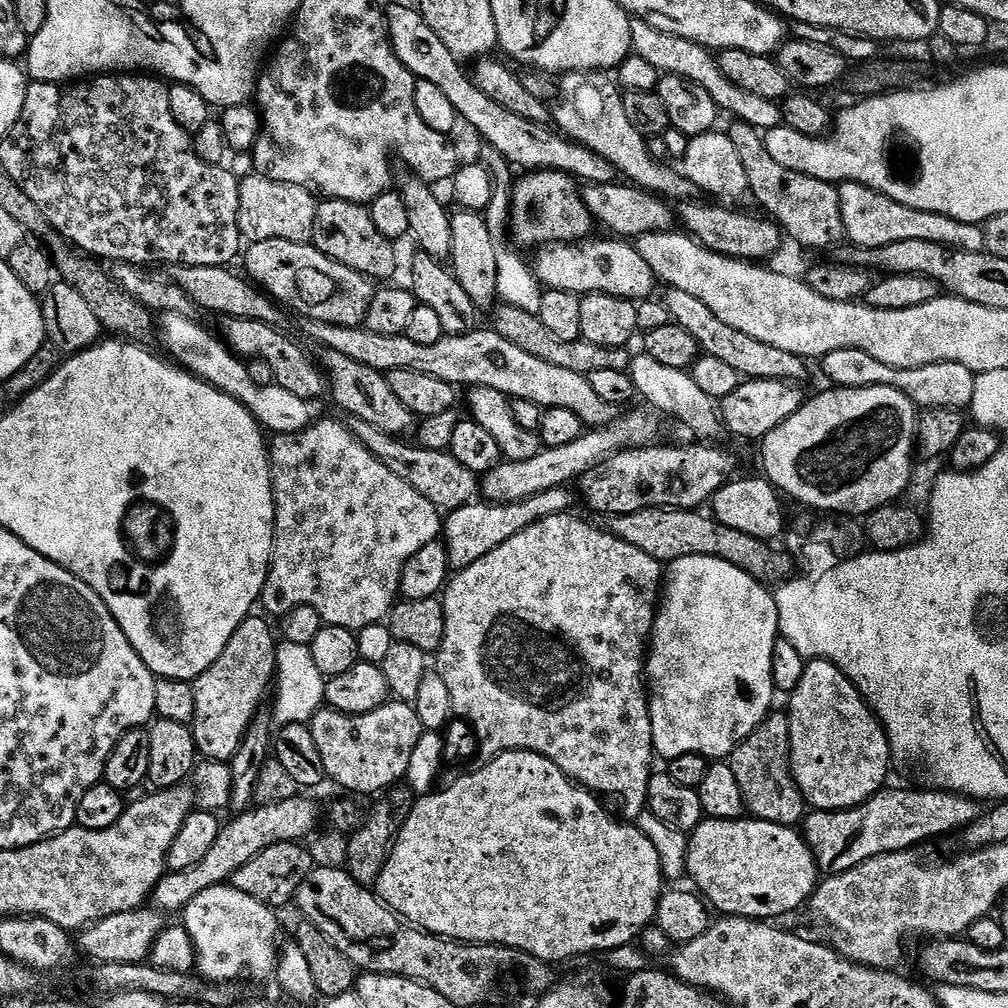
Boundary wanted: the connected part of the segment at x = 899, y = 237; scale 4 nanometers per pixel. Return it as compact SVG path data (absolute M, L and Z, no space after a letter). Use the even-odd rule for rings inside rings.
M844 181L837 185L839 206L842 209L842 220L847 241L857 248L880 249L891 242L904 242L921 239L926 242L937 242L948 248L957 248L962 252L978 253L985 251L985 236L981 225L958 222L937 212L920 211L917 208L902 206L893 199L886 198L873 188L861 183Z

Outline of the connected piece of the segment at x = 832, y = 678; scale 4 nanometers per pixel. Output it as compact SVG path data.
M810 660L804 665L804 673L802 674L802 682L798 682L798 686L790 694L792 705L786 708L788 717L788 725L790 726L790 750L792 751L792 776L796 780L796 785L800 787L805 801L813 809L822 812L840 812L843 808L857 808L859 804L864 804L870 797L875 796L877 792L885 787L884 779L888 776L888 763L893 763L892 747L888 744L888 734L884 730L883 724L876 719L875 712L868 706L868 701L864 699L855 686L853 686L846 674L842 674L842 670L838 670L838 666L834 666L825 660Z

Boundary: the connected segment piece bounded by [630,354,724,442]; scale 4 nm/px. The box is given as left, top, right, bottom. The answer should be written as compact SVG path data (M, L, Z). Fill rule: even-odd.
M639 354L631 357L630 375L641 401L649 400L653 404L651 407L657 413L666 412L670 416L677 416L690 431L697 435L695 436L697 439L710 442L719 439L718 436L723 434L724 428L717 401L708 396L706 390L698 386L698 382L694 382L691 371L664 366L656 358Z

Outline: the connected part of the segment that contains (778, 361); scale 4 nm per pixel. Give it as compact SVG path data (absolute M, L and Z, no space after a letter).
M668 288L665 293L662 301L669 310L671 323L686 330L696 340L699 351L705 357L726 362L733 372L747 379L804 381L808 366L803 357L767 346L750 338L750 334L742 334L742 330L734 330L734 326L726 326L726 322L722 322L722 318L718 318L718 314L714 314L706 302L702 302L702 298L686 294L686 290Z

